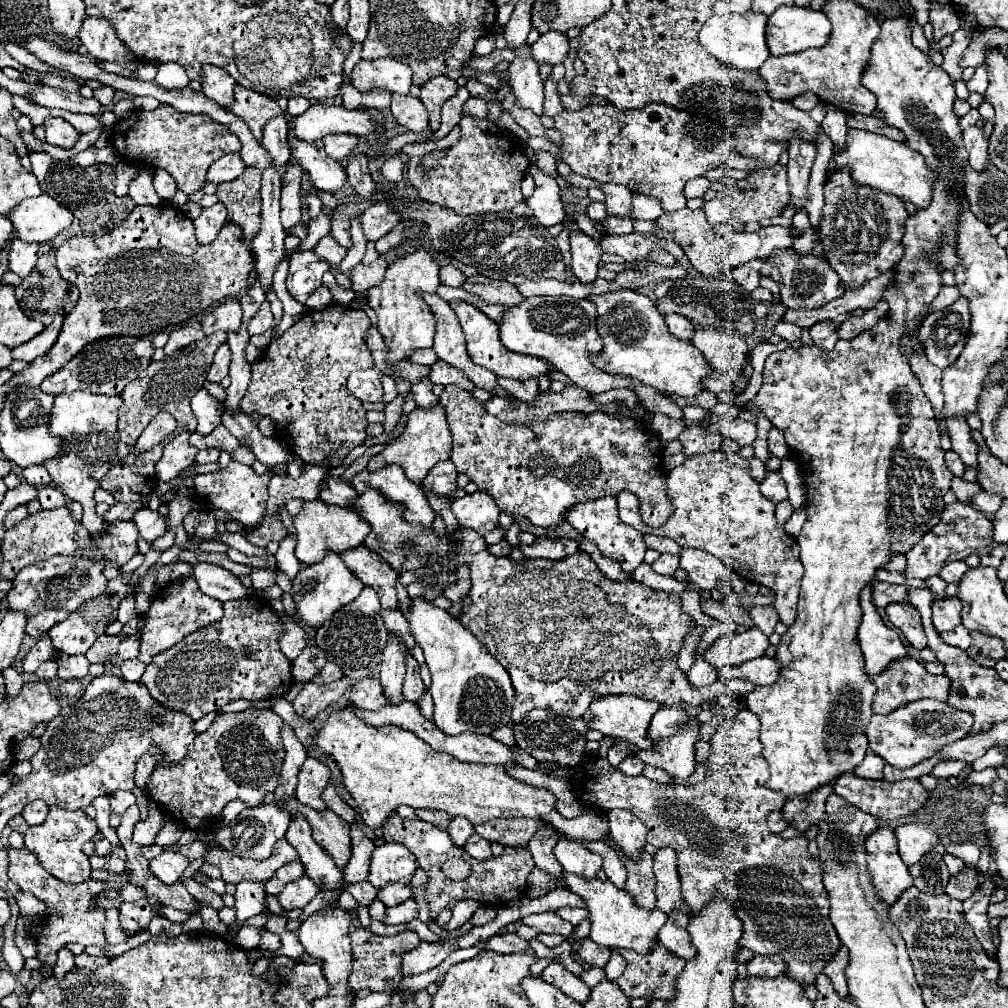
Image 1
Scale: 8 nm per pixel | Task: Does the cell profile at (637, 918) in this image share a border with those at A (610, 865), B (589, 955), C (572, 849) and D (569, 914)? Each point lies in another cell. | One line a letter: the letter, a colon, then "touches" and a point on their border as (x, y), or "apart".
A: touches (614, 884)
B: touches (599, 944)
C: touches (579, 876)
D: touches (589, 913)

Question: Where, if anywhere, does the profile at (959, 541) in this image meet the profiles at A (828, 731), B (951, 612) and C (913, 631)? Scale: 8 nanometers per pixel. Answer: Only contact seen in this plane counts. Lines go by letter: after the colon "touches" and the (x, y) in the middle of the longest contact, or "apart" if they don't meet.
A: touches (928, 530)
B: apart
C: apart

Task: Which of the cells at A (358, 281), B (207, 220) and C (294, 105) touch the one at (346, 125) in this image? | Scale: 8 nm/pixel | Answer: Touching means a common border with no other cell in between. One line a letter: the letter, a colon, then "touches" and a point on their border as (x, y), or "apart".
A: apart
B: apart
C: touches (303, 112)

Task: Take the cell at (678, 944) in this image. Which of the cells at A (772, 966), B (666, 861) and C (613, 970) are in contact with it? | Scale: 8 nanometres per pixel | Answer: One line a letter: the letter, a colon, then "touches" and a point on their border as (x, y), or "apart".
A: apart
B: touches (679, 910)
C: apart

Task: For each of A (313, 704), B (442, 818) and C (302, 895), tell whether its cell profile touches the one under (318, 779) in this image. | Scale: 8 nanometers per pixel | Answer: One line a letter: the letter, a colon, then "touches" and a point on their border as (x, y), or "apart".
A: apart
B: apart
C: apart

